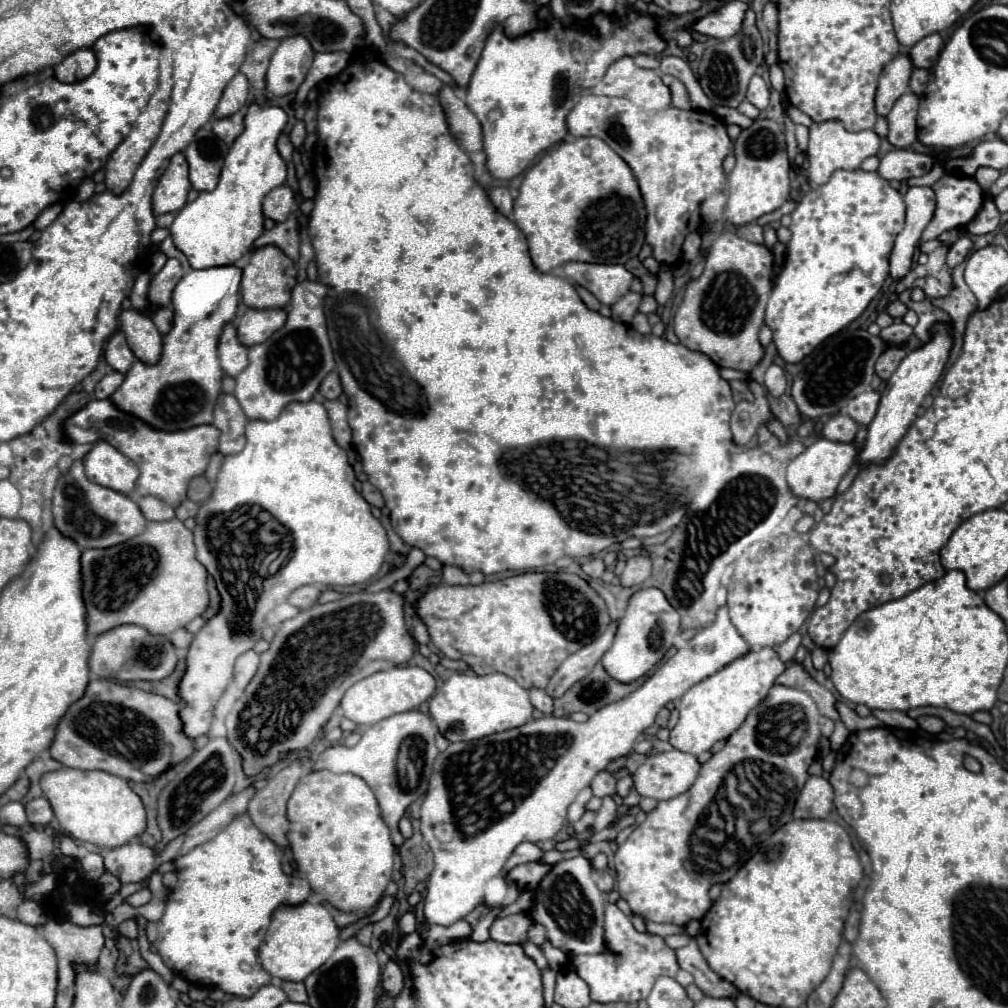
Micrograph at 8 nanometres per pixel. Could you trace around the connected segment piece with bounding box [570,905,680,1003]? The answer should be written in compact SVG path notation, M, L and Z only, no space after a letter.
M616 905L606 907L604 937L606 937L608 953L576 955L570 959L576 973L588 983L592 1001L636 1003L636 1001L648 997L656 977L660 977L660 975L674 977L680 969L678 961L674 957L674 951L670 947L666 947L664 939L650 935L650 933L638 933L632 927L630 919Z

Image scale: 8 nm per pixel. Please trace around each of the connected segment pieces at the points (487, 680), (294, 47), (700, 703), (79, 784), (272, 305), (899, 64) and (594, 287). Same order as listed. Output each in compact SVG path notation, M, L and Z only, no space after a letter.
M452 673L452 677L444 681L444 685L428 701L428 707L438 731L452 743L474 741L478 737L514 729L524 725L534 713L528 691L504 673L490 673L482 677L474 673Z
M304 35L282 39L266 73L266 89L276 97L296 91L302 85L312 59L314 49Z
M760 649L748 651L746 657L732 661L718 673L696 683L682 695L678 703L680 717L676 727L670 731L670 745L692 755L710 751L716 741L730 737L744 723L748 713L764 699L764 693L770 691L776 677L784 669L786 665L780 661L774 649Z
M62 767L40 779L44 797L50 801L56 823L78 841L94 843L100 849L114 849L130 843L146 831L146 809L128 781L106 771L82 771Z
M262 247L252 251L250 263L242 275L242 301L254 309L284 309L290 305L290 293L296 285L296 269L278 247Z
M898 53L882 71L878 79L878 91L876 91L876 113L888 115L894 101L906 93L908 81L912 75L912 61L908 53Z
M566 263L564 277L586 287L604 305L614 305L630 291L634 275L624 265L598 265L598 263Z

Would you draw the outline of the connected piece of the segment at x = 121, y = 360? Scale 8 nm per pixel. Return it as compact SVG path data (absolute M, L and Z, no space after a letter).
M122 331L114 333L110 337L110 341L106 343L106 351L104 351L104 357L106 361L120 373L126 373L130 369L130 365L136 361L134 353L130 351L128 343L126 343L126 337Z

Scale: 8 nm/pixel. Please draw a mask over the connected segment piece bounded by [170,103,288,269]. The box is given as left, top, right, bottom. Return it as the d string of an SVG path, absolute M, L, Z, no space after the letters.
M250 103L248 111L244 115L244 131L242 135L236 137L236 141L232 143L226 159L224 159L224 167L222 167L222 175L220 175L220 183L214 191L202 191L198 195L196 201L188 203L174 219L170 233L172 239L176 243L176 247L188 257L190 265L194 269L208 269L214 265L232 265L236 263L244 253L250 251L252 243L264 233L264 215L262 215L262 199L278 185L284 185L286 181L286 163L280 157L278 149L276 149L276 141L282 133L282 129L288 123L288 113L278 107L278 105L262 105L262 103Z

